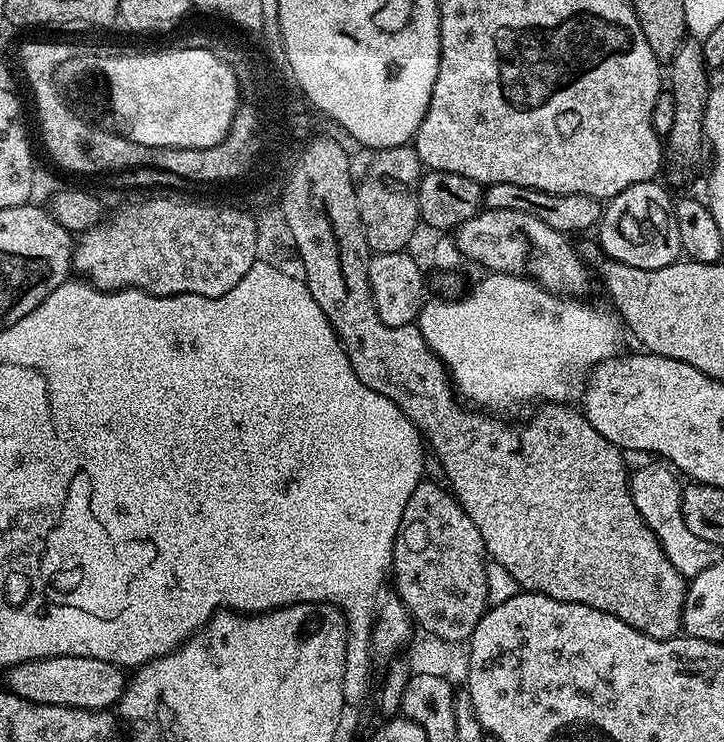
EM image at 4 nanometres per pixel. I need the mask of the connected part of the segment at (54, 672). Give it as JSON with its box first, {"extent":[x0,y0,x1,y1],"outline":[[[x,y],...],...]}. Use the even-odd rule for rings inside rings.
{"extent":[6,656,126,712],"outline":[[[55,656],[14,666],[8,669],[6,679],[8,679],[7,691],[30,702],[99,712],[105,706],[119,705],[124,693],[126,672],[120,665],[111,664],[102,658]]]}

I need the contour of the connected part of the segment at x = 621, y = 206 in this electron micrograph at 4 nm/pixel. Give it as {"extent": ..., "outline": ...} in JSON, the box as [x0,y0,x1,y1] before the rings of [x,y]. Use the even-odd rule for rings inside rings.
{"extent":[598,180,682,270],"outline":[[[647,180],[622,190],[603,205],[598,225],[598,243],[601,253],[609,260],[617,260],[626,266],[638,266],[642,270],[658,270],[681,259],[682,249],[678,238],[678,218],[674,214],[674,196],[671,196],[660,182]]]}

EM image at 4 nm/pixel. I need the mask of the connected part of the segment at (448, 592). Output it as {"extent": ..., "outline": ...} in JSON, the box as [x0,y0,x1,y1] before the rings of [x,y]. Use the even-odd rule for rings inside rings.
{"extent":[390,479,490,642],"outline":[[[421,479],[402,510],[390,576],[396,579],[395,593],[423,631],[446,642],[467,642],[490,607],[482,534],[451,491],[428,479]]]}

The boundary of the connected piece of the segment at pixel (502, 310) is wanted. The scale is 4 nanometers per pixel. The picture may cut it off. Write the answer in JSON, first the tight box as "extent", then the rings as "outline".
{"extent":[418,272,621,414],"outline":[[[493,272],[484,274],[484,277],[465,296],[460,296],[457,300],[429,299],[424,307],[420,309],[418,327],[422,338],[426,338],[430,350],[444,363],[444,367],[454,385],[455,395],[461,401],[469,400],[469,402],[464,402],[483,410],[485,413],[504,414],[500,412],[516,412],[523,404],[532,404],[535,400],[544,400],[540,402],[572,402],[575,396],[577,399],[583,393],[589,372],[596,365],[604,360],[609,360],[611,356],[615,356],[621,351],[621,321],[611,311],[608,311],[609,313],[603,312],[602,309],[595,308],[592,304],[583,304],[584,302],[580,298],[565,298],[557,296],[554,292],[548,292],[542,285],[534,283],[527,276],[512,276],[508,272]]]}

